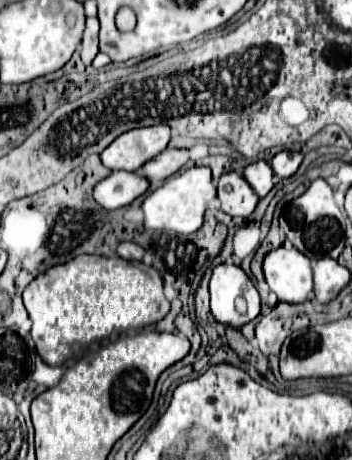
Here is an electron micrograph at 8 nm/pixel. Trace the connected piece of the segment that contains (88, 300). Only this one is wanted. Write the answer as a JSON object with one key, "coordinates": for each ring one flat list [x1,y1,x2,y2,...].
{"coordinates":[[93,255,77,257,65,265,57,265,41,273,23,291,23,303,33,321,31,335,37,353,47,365,61,365,63,361,73,357,71,347,75,344,89,345,109,337,113,331,145,327,163,319,169,313,169,301,163,295,163,279,153,267,145,267,141,261,133,261,131,265,119,257,107,259,107,257,93,257]]}

